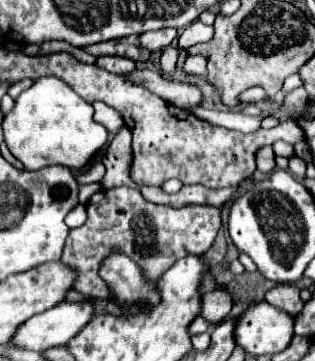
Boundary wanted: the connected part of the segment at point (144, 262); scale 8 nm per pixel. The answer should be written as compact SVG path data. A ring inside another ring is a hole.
M125 186L99 190L87 202L87 214L87 222L81 228L69 232L61 262L77 270L75 290L79 294L109 302L115 302L115 296L113 292L109 292L109 286L101 280L99 268L101 262L107 256L111 256L115 248L119 248L139 268L143 268L147 280L153 282L179 258L187 254L205 254L221 228L221 214L215 206L187 204L181 208L171 208L165 204L147 202L137 190Z

